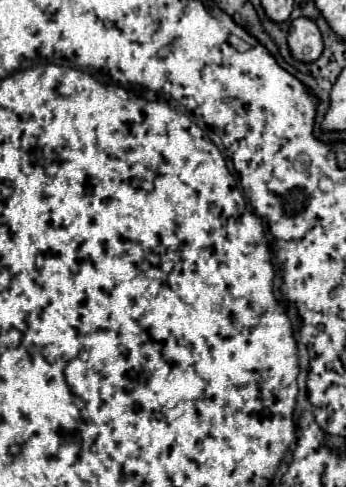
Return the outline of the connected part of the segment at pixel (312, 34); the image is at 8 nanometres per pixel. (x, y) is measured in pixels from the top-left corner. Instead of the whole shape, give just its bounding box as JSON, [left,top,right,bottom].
[287,19,323,63]

